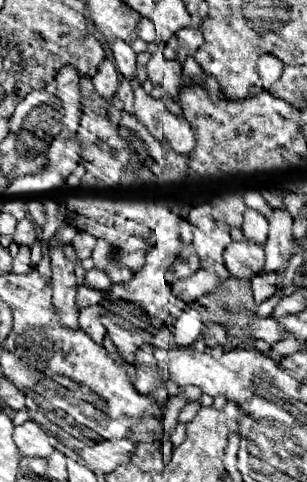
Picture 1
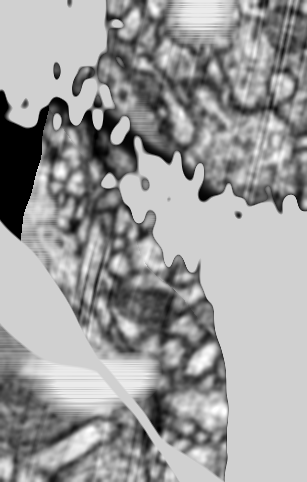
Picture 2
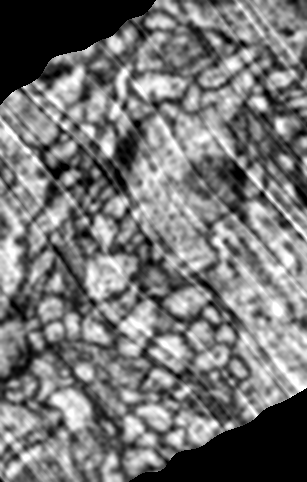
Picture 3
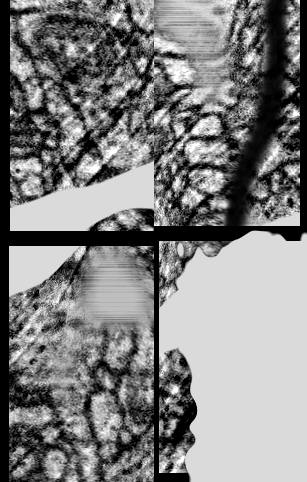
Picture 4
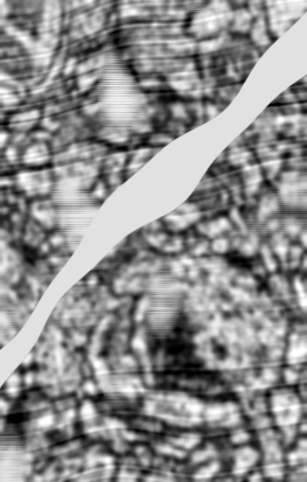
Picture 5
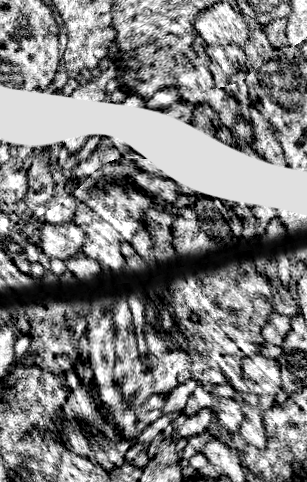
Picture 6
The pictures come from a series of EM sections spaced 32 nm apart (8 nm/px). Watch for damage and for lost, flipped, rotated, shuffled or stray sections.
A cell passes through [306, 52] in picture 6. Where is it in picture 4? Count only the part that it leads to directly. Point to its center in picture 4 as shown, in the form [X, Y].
[119, 18]

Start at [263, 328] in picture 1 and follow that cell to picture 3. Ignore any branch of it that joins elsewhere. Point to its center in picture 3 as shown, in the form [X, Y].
[132, 426]

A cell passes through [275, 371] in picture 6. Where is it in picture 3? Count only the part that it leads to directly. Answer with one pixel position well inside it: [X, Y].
[212, 76]

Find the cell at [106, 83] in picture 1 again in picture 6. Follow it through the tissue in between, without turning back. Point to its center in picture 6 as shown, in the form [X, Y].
[230, 411]

